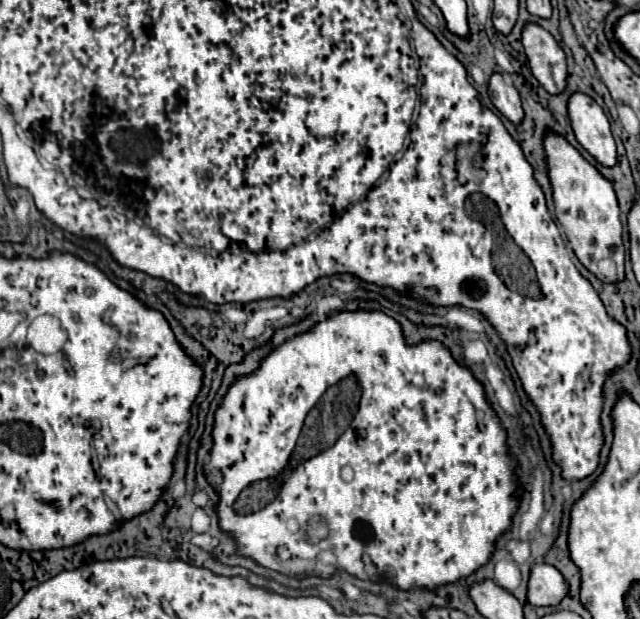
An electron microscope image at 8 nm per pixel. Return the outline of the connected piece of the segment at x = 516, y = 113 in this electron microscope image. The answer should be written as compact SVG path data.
M495 73L489 81L489 97L491 97L491 103L513 123L513 125L519 125L525 117L525 111L521 107L521 97L517 93L517 89L513 85L507 85L505 79Z

